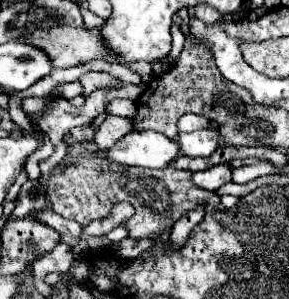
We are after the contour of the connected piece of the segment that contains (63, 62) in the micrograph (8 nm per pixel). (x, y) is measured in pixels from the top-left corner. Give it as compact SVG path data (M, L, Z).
M53 26L47 30L35 30L27 36L29 42L43 48L55 68L71 68L89 60L117 60L115 54L101 42L99 28L75 28L75 26Z

